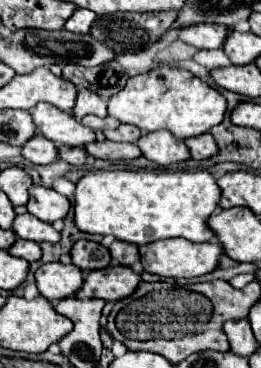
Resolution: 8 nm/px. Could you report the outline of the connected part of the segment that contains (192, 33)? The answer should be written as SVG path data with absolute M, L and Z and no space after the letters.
M198 23L198 25L188 25L180 27L178 39L184 43L196 47L196 49L218 49L222 47L228 27L226 25L210 25L210 23Z

